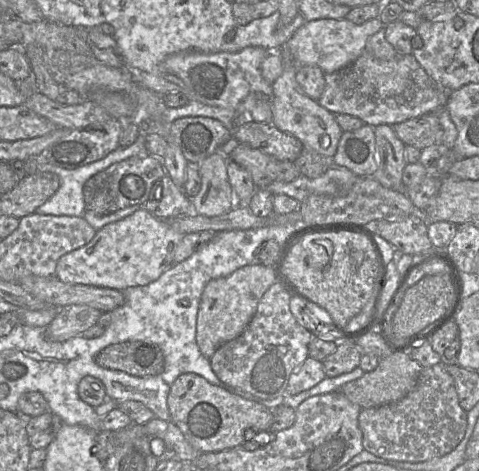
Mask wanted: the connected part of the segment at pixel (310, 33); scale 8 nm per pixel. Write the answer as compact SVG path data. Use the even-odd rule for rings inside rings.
M377 17L361 25L346 19L319 19L305 22L286 43L292 59L298 66L314 65L325 74L333 73L354 62L366 51L367 40L385 25Z

